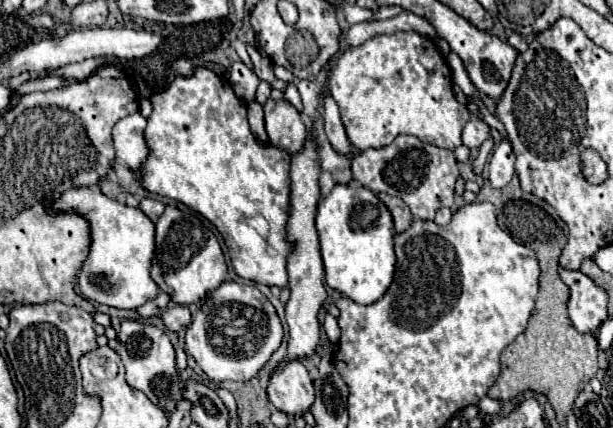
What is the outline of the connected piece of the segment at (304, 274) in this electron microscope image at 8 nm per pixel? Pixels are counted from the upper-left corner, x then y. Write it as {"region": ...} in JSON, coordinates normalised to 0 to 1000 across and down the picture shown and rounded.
{"region":[[[501,315],[501,329],[491,353],[475,362],[475,488],[468,516],[468,563],[478,572],[471,605],[468,605],[468,638],[471,638],[471,675],[475,694],[465,713],[468,759],[471,759],[471,839],[488,839],[507,829],[520,811],[520,722],[533,694],[527,666],[527,610],[520,591],[520,558],[514,535],[514,488],[524,460],[520,442],[520,409],[517,395],[517,339],[511,339],[511,315]]]}

